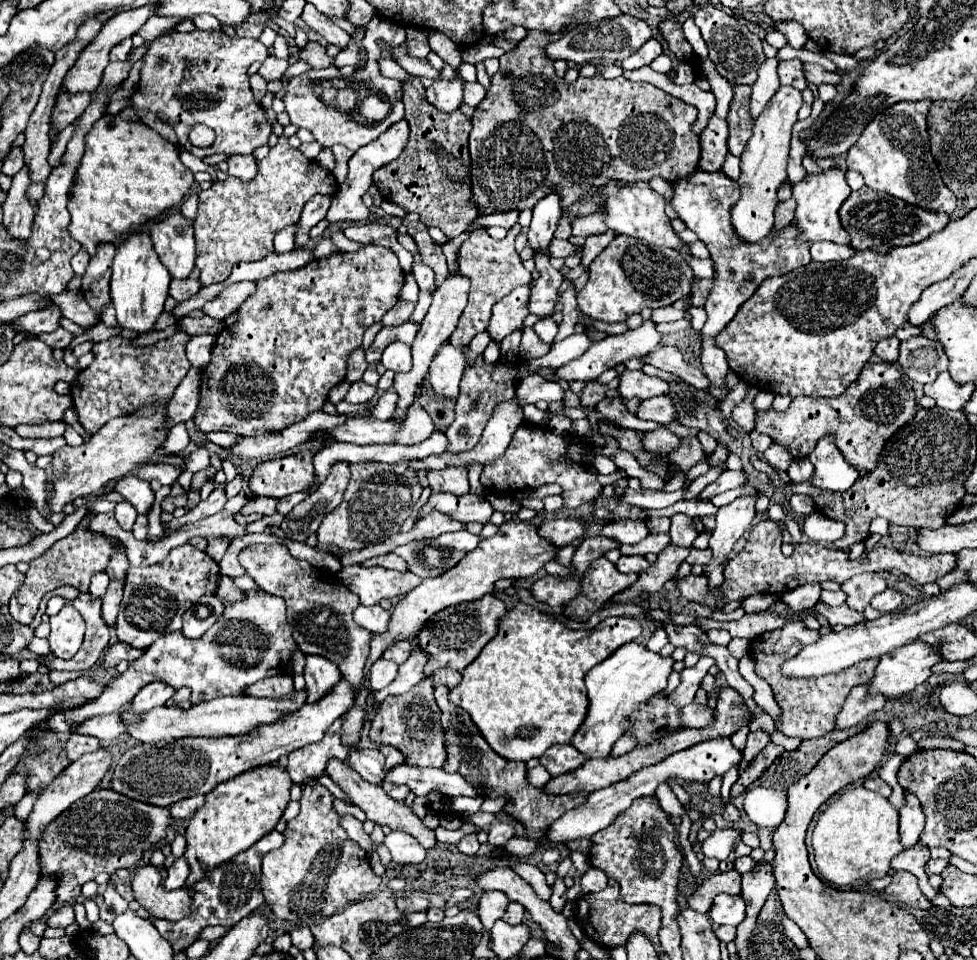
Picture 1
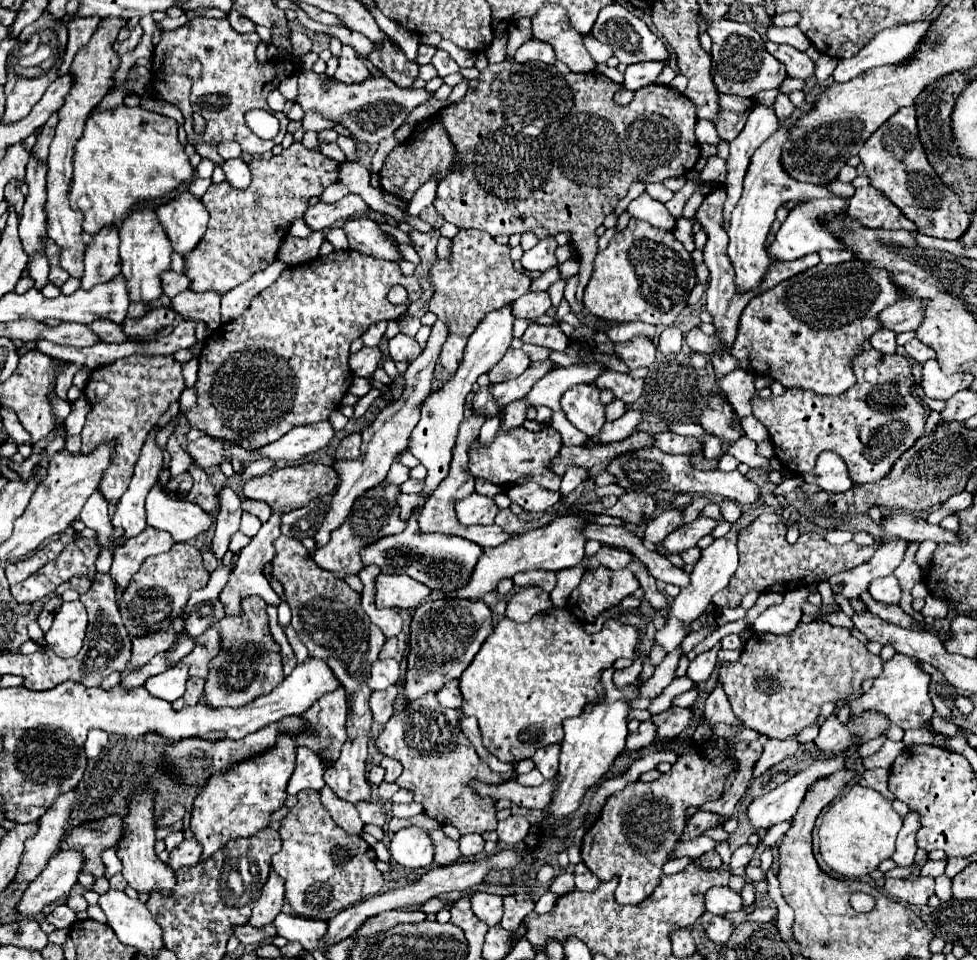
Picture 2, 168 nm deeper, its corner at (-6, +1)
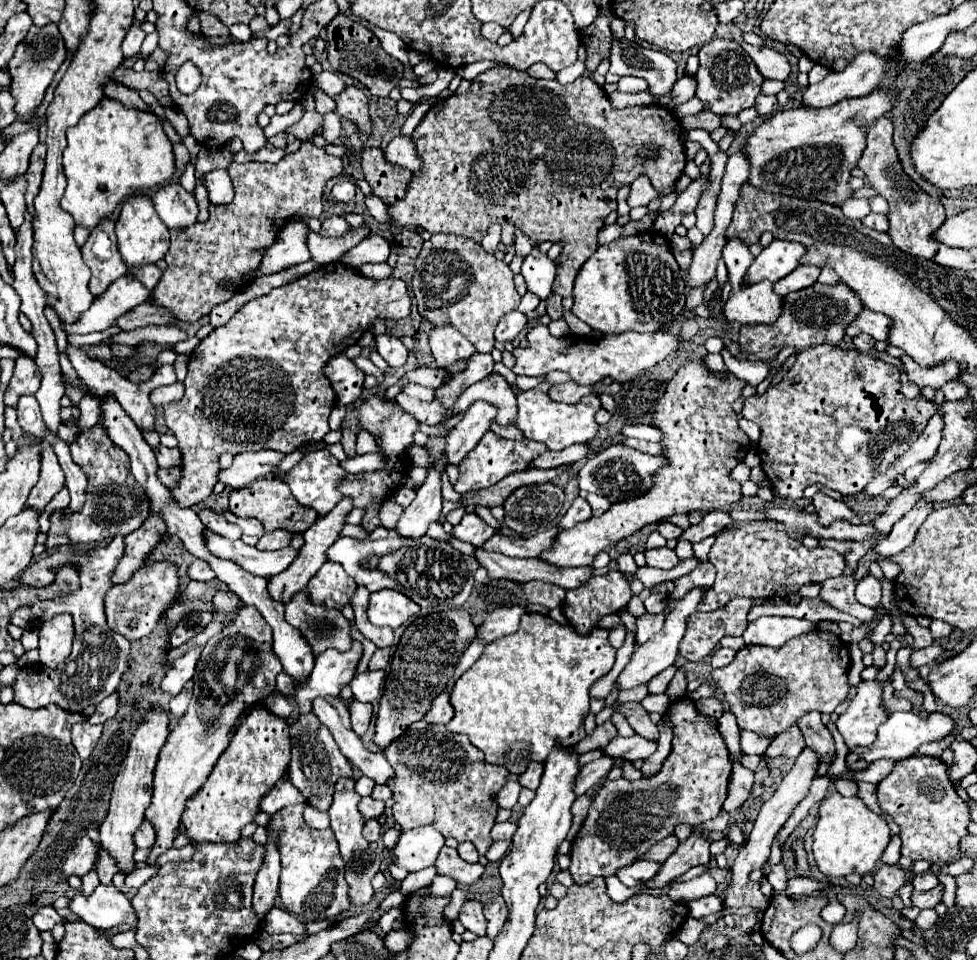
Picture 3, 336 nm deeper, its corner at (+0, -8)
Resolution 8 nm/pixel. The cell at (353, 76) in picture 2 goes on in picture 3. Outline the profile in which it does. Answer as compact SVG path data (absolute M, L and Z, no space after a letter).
M346 85L340 95L336 95L336 113L352 119L358 129L366 135L372 133L372 123L368 117L368 99L362 89L354 85Z

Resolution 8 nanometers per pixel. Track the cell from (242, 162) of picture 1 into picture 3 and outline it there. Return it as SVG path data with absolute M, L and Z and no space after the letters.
M216 169L206 175L206 189L210 191L210 203L228 205L234 199L234 187L226 169Z

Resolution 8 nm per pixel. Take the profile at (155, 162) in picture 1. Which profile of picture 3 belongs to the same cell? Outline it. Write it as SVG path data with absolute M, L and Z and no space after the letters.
M104 97L78 125L68 129L64 173L68 179L62 209L74 217L76 227L92 231L102 219L134 193L146 193L168 183L176 173L172 143L154 113L126 109L120 101Z

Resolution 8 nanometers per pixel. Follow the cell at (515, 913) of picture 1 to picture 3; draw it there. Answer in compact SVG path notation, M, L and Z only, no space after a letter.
M496 897L488 903L484 903L484 915L488 919L488 931L486 935L490 939L494 939L502 927L504 927L504 919L508 917L508 907L504 907L504 899L502 897Z

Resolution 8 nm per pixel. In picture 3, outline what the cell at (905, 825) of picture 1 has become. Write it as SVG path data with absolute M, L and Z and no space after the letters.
M882 865L874 873L874 889L882 897L894 897L896 891L908 881L908 871L898 867L898 865Z

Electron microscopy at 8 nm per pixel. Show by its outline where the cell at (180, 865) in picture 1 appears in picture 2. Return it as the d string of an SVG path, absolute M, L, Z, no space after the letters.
M188 838L170 852L170 860L166 864L172 866L174 870L180 870L182 866L198 864L200 856L202 856L202 846L198 844L196 838Z

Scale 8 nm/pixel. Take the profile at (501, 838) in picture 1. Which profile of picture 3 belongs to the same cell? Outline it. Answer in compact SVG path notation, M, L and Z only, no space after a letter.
M506 821L506 823L496 823L496 825L492 827L492 839L494 839L494 841L510 841L514 833L516 833L516 825L510 823L510 821Z

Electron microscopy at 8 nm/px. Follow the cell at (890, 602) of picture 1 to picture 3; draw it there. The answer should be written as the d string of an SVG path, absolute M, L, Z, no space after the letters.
M876 577L860 579L856 585L856 599L868 607L880 607L882 601L882 583Z

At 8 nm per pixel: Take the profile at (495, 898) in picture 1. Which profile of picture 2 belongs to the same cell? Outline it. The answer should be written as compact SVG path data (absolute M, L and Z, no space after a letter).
M486 892L470 894L470 906L474 916L488 926L496 926L502 918L502 898L496 894Z

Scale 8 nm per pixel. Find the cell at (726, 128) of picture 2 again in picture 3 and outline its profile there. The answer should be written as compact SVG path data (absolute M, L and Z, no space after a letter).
M700 111L696 115L690 115L690 117L682 119L682 129L684 131L696 129L696 127L702 127L706 131L714 131L716 127L722 127L722 117L712 113L712 111Z

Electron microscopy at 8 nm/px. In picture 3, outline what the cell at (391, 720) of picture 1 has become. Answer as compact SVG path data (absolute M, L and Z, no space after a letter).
M422 719L422 721L412 723L412 727L404 733L406 735L400 735L400 739L396 739L396 743L390 743L382 751L384 757L388 759L390 767L394 769L394 779L388 785L392 789L392 797L396 799L396 805L392 807L394 821L400 823L402 831L408 831L408 829L414 829L420 825L432 825L444 837L454 837L456 841L474 843L478 853L484 855L492 845L490 829L492 829L496 813L498 813L496 795L508 783L510 773L500 765L486 763L484 757L480 755L480 751L476 751L476 747L472 747L472 743L468 741L466 735L452 733L444 725L432 725L426 719Z

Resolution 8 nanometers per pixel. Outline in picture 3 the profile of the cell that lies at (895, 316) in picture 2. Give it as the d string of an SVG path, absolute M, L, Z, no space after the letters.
M864 309L854 323L848 325L846 333L850 337L856 337L860 333L868 333L872 335L876 341L888 341L888 327L890 327L890 319L886 315L880 315L876 311L868 311Z

